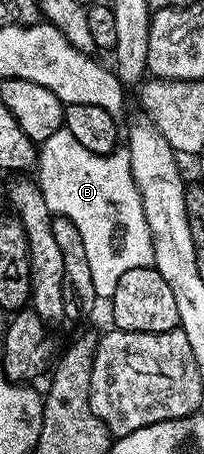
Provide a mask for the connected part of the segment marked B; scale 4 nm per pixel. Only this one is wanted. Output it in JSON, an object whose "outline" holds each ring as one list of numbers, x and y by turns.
{"outline":[[59,132,50,137,49,142,41,143,38,151,36,181,40,192,44,192,44,204,52,207,59,218,72,220,82,233,84,253,88,255,88,269,92,272,92,288,99,299,109,300,116,292,116,284,124,272,132,268,144,268,154,264,154,241,144,216,144,204,132,178,132,164,129,153,119,148,113,154,88,152,84,144,74,140,71,134]]}

